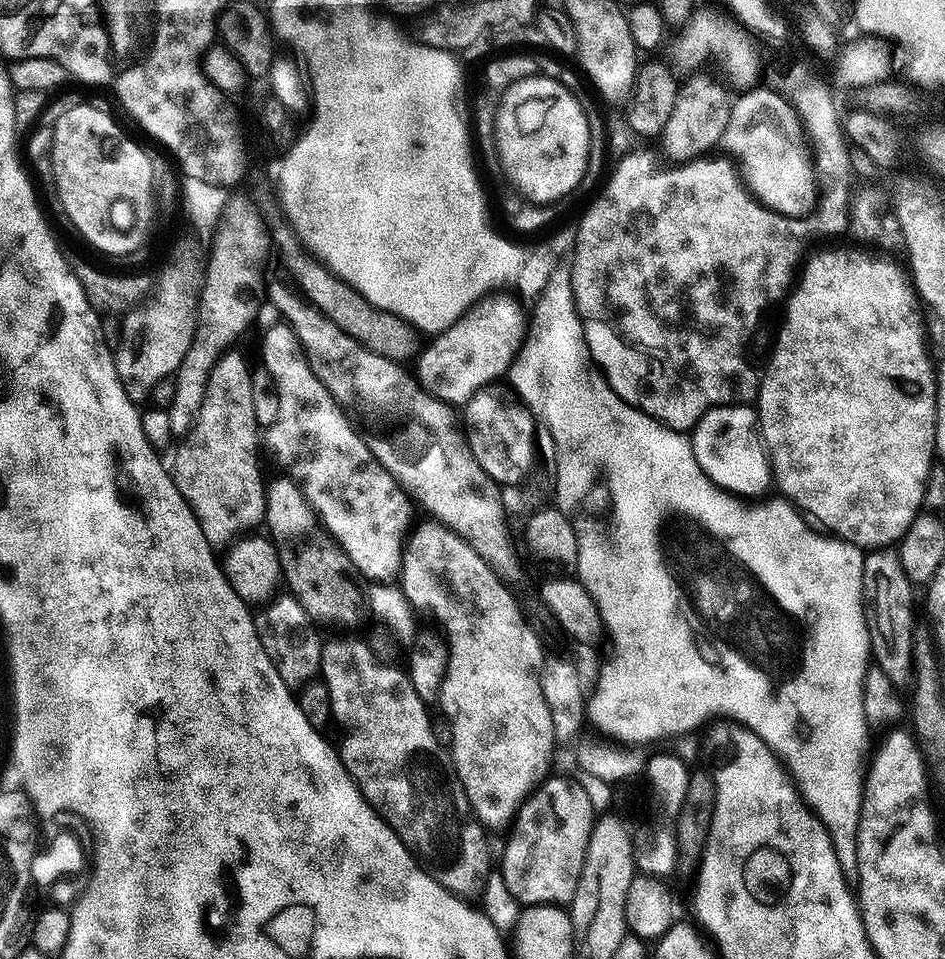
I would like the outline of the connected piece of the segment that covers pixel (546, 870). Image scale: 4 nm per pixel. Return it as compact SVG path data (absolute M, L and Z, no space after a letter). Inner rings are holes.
M549 775L544 783L525 800L517 812L511 825L512 837L504 848L504 861L499 871L504 877L510 894L521 906L529 904L559 904L571 905L574 894L578 890L578 878L582 874L582 866L586 862L586 846L590 842L594 813L586 791L568 776Z

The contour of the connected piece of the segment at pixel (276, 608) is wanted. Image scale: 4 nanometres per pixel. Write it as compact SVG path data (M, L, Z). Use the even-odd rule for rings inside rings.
M280 594L257 612L260 612L254 616L257 637L262 642L264 654L272 659L272 665L278 670L280 680L286 682L292 690L299 690L305 684L315 681L321 675L322 639L316 633L317 625L308 617L299 599L291 594Z

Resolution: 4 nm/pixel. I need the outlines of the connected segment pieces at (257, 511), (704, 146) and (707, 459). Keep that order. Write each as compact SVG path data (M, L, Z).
M237 350L224 353L206 384L205 398L194 418L192 428L177 443L176 457L170 463L170 479L190 506L206 542L213 549L224 550L245 534L264 524L266 476L260 473L256 457L258 425L250 390L252 368Z
M694 78L676 95L674 110L660 132L658 143L663 156L672 164L688 163L705 155L712 146L721 143L729 121L731 97L718 84L706 78Z
M723 404L706 410L691 429L690 439L698 466L727 492L741 498L760 498L773 483L774 477L768 459L768 449L760 434L760 421L755 407L748 404Z

